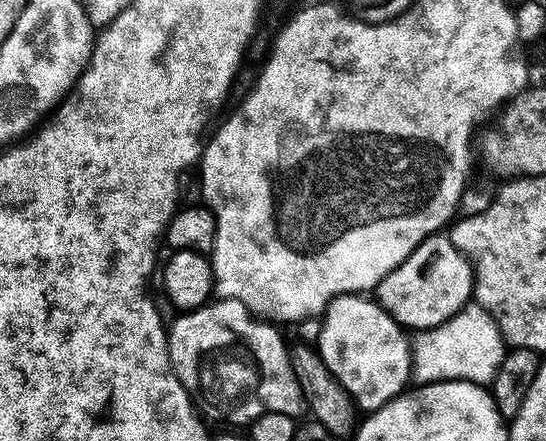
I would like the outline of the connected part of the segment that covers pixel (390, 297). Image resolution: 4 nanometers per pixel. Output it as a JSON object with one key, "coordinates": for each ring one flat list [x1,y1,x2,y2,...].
{"coordinates":[[439,233,426,238,399,267,376,286,374,297,377,304,386,310,403,328,410,329,412,327,414,331,423,331,441,325,442,322,452,318,458,310,466,306,473,293,474,274,467,257,454,247,447,234]]}

